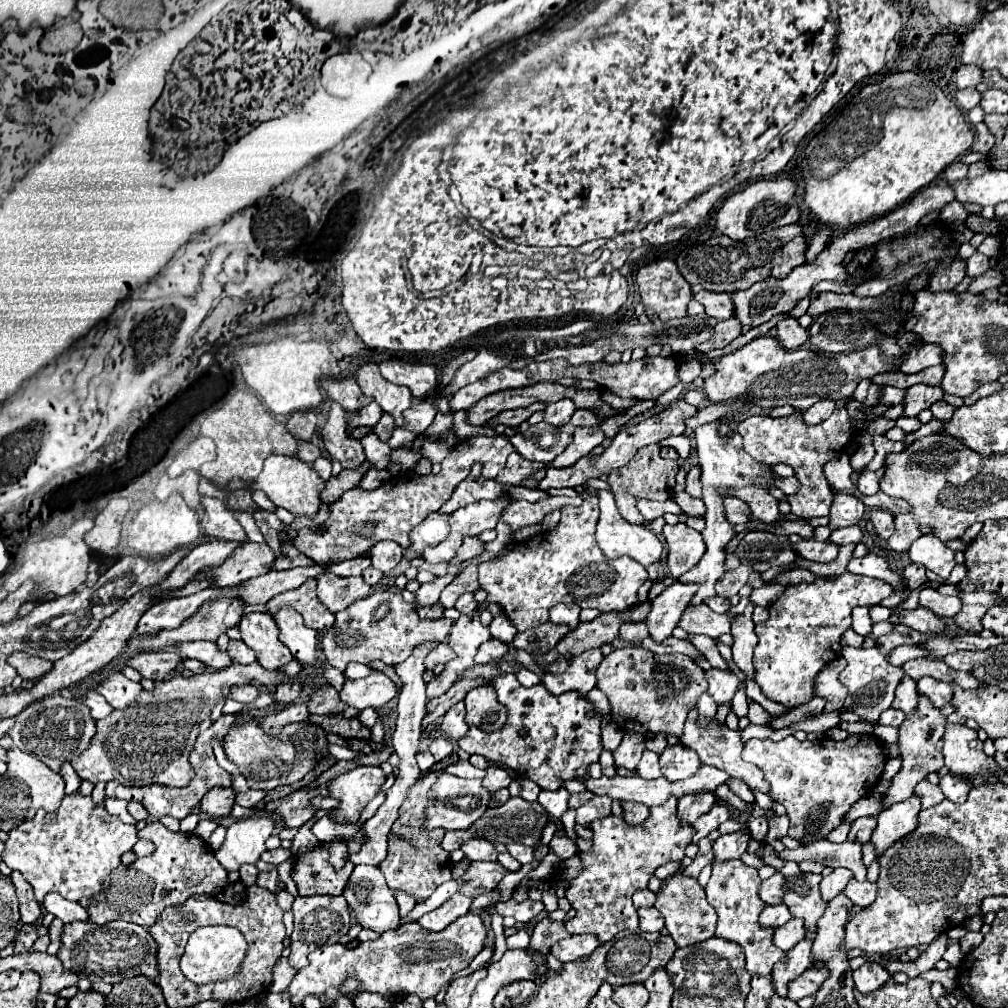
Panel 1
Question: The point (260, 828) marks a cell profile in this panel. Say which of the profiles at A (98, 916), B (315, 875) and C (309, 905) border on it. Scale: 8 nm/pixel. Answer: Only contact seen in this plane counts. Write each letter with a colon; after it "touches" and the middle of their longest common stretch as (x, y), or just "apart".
A: touches (219, 862)
B: apart
C: apart

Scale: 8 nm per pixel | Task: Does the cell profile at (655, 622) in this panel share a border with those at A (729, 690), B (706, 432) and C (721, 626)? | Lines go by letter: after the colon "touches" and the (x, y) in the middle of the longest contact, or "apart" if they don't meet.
A: apart
B: touches (690, 583)
C: touches (681, 615)

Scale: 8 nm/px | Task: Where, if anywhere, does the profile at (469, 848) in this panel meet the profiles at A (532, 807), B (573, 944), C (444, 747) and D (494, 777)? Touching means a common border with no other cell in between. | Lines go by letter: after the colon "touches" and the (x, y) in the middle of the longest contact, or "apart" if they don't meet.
A: touches (477, 837)
B: apart
C: apart
D: apart

